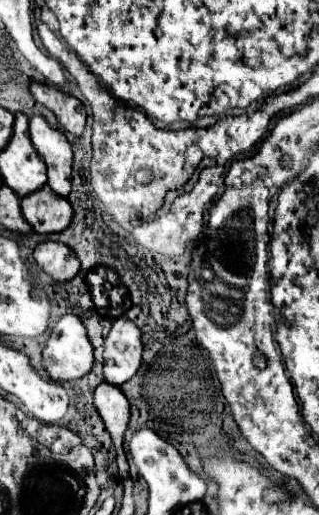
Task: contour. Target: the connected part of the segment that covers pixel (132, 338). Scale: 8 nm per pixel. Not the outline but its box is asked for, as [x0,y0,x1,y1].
[103,318,143,386]

